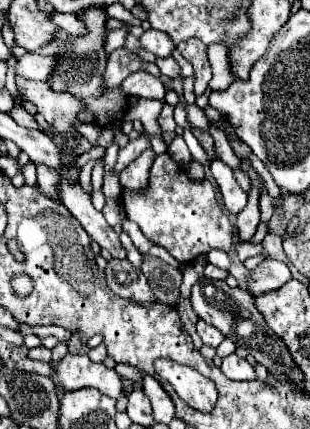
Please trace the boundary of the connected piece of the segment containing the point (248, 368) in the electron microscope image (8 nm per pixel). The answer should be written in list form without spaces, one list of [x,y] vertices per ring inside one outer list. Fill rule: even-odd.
[[[235,353],[223,359],[221,371],[223,371],[229,379],[235,379],[235,381],[253,381],[253,379],[255,379],[255,369],[253,369],[253,365],[249,365],[247,359],[237,357]]]

